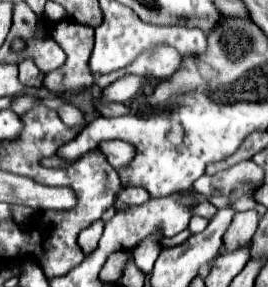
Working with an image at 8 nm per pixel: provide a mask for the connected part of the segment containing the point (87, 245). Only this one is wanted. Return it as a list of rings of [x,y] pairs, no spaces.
[[[99,219],[99,221],[95,221],[93,225],[89,225],[87,229],[83,229],[79,233],[79,245],[81,245],[81,249],[83,249],[85,255],[89,255],[95,249],[95,245],[97,245],[101,233],[103,233],[103,225],[105,223]]]

